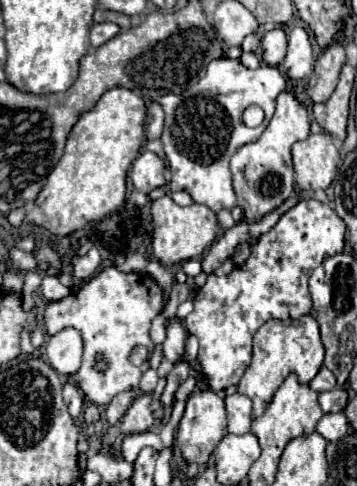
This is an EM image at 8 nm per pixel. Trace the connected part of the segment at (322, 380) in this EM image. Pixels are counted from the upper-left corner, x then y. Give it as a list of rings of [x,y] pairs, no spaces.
[[[322,368],[322,370],[314,376],[314,380],[310,382],[310,388],[316,390],[316,392],[332,390],[334,386],[336,386],[336,378],[334,378],[334,374],[332,374],[328,368]]]

